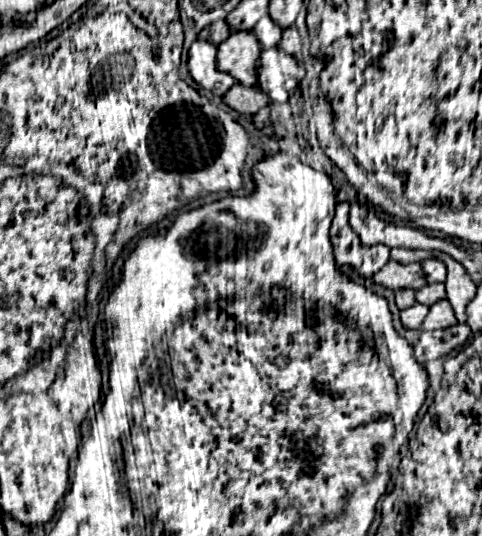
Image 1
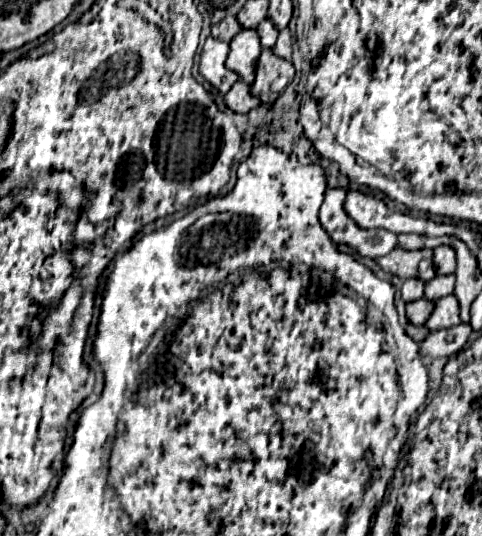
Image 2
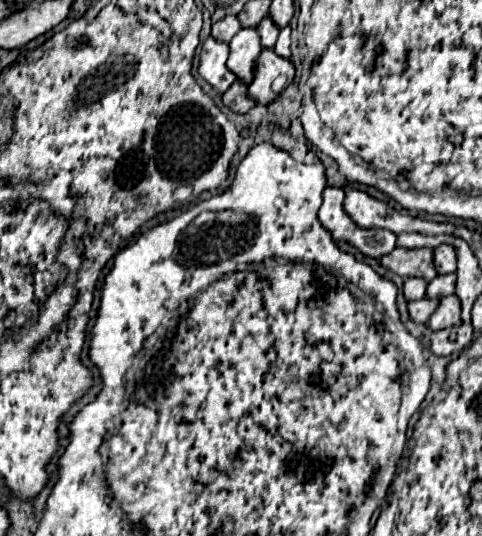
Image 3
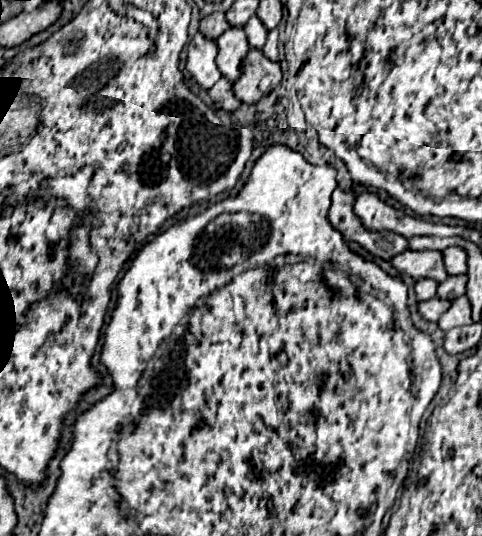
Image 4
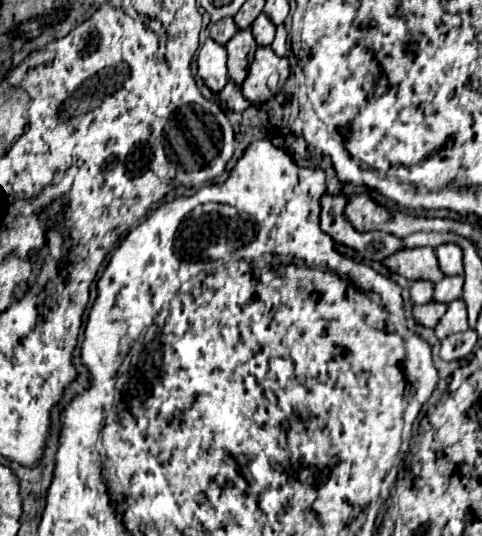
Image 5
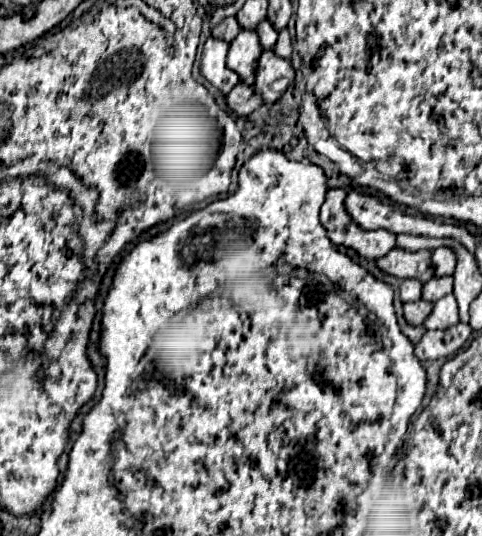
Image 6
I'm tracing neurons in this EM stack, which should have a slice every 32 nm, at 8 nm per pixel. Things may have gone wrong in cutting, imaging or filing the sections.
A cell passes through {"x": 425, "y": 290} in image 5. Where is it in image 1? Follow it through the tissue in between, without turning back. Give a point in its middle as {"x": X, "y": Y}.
{"x": 405, "y": 297}

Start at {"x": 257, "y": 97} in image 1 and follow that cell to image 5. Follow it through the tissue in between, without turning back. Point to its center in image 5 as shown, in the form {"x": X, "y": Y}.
{"x": 231, "y": 96}

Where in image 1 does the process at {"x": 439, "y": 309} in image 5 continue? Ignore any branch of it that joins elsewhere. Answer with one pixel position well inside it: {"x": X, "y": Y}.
{"x": 412, "y": 317}

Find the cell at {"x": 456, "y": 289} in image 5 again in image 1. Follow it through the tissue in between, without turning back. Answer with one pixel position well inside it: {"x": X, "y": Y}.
{"x": 432, "y": 293}

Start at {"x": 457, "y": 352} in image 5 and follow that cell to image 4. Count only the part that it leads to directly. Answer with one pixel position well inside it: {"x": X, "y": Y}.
{"x": 460, "y": 340}

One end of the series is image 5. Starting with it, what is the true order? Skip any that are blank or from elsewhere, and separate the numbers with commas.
5, 4, 3, 2, 6, 1

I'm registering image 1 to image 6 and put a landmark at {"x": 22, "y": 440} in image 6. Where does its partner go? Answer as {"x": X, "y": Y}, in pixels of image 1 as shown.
{"x": 29, "y": 442}

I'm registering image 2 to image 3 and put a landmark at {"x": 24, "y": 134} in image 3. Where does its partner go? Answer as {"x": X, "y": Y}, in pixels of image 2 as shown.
{"x": 24, "y": 134}

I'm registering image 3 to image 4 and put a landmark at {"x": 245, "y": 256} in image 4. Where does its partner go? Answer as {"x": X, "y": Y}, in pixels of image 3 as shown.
{"x": 231, "y": 253}

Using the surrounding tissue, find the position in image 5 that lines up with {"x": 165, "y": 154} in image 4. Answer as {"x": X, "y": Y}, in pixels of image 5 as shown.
{"x": 150, "y": 147}

